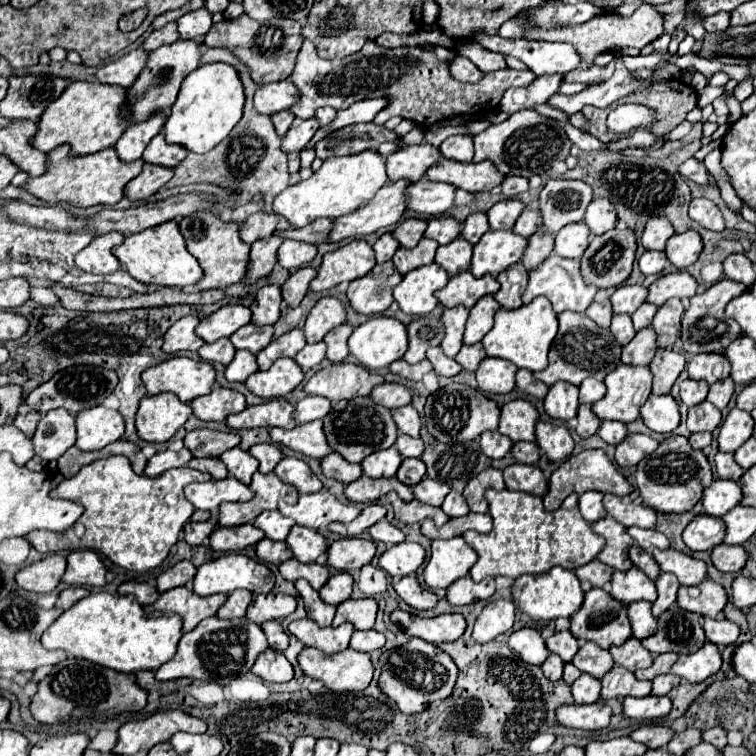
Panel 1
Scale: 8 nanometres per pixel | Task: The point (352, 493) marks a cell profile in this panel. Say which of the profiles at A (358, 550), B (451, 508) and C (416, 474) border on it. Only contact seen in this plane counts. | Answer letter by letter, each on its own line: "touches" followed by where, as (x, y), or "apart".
A: apart
B: apart
C: touches (403, 482)

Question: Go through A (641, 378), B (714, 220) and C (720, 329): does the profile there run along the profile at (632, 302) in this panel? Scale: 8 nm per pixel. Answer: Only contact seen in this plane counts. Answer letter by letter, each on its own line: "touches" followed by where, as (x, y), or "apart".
A: apart
B: apart
C: apart

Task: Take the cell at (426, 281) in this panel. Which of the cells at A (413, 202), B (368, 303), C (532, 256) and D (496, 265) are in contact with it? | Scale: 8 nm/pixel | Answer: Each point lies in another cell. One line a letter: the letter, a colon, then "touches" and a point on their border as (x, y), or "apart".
A: apart
B: touches (394, 288)
C: apart
D: apart

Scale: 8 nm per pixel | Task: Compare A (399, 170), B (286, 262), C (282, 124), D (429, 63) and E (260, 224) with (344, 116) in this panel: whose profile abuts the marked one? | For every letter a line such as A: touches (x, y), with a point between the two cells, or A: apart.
A: apart
B: apart
C: apart
D: touches (369, 98)
E: apart

